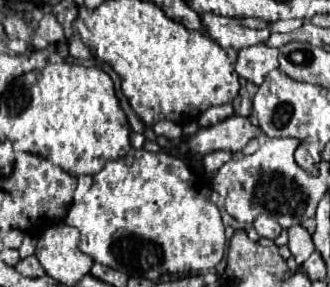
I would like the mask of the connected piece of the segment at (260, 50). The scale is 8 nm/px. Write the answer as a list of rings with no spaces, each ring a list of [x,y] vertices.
[[[265,44],[243,48],[243,50],[239,50],[235,70],[247,82],[253,82],[259,86],[265,80],[265,76],[279,66],[277,54],[279,54],[277,48],[269,48]]]

